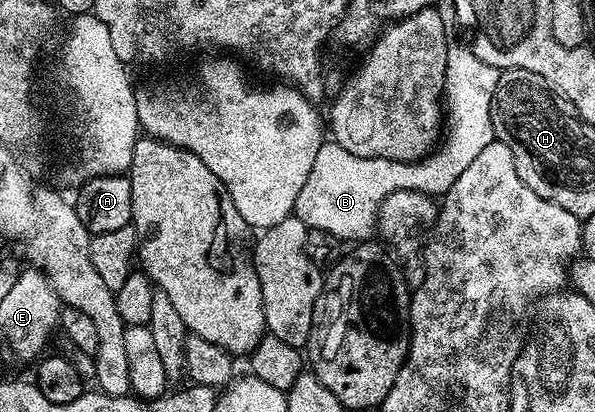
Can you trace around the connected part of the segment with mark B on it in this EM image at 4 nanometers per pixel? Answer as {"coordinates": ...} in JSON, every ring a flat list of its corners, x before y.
{"coordinates":[[457,43,448,47,446,64,446,91,444,94,444,136,430,156,420,161,393,161,383,157,361,157,344,151,337,141,323,140,313,160,312,171,296,195,293,216,299,217,311,230,331,233,346,241,357,242,373,234,378,220,378,206,397,189,415,189,427,195,445,195,460,179,461,173,495,141,490,108,496,91,500,70,484,63,473,48]]}

